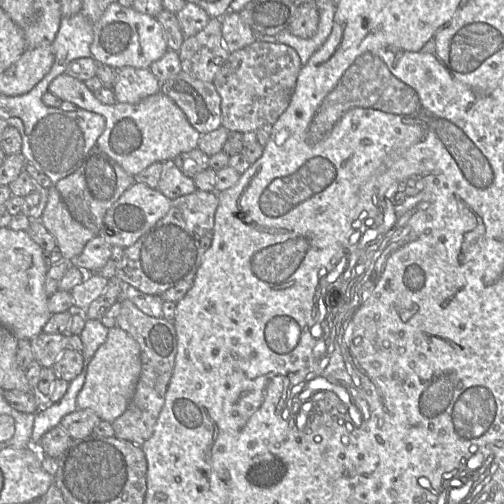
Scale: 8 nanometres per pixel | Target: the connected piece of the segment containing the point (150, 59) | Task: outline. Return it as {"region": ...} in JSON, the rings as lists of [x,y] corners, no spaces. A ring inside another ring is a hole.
{"region":[[[115,1],[94,23],[94,39],[90,51],[97,63],[103,63],[115,69],[126,66],[149,68],[168,51],[168,46],[164,30],[155,17],[140,13],[133,7],[124,7]]]}

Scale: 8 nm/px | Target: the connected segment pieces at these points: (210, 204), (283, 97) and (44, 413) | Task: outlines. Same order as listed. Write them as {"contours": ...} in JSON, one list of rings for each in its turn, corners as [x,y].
{"contours":[[[[196,189],[172,200],[168,213],[133,245],[124,249],[115,277],[145,294],[159,296],[186,279],[194,280],[212,242],[217,206],[216,191]]],[[[255,41],[230,53],[213,80],[213,84],[221,96],[221,125],[228,131],[241,133],[257,131],[258,128],[266,124],[274,125],[290,104],[302,66],[296,50],[283,43]]],[[[84,359],[81,373],[70,382],[67,392],[60,401],[43,405],[35,413],[31,444],[36,451],[41,452],[40,441],[43,435],[55,426],[60,425],[64,416],[78,409],[76,400],[84,385],[90,361]]]]}

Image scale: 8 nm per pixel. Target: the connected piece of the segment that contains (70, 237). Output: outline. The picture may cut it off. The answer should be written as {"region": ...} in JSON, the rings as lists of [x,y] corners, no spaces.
{"region":[[[55,185],[48,190],[48,201],[41,222],[55,238],[64,260],[80,255],[85,245],[96,236],[72,217]]]}

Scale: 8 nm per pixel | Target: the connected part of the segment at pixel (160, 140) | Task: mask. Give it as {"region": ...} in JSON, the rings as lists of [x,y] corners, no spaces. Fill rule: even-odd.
{"region":[[[61,74],[49,84],[48,92],[81,109],[102,115],[106,124],[96,145],[132,176],[155,162],[173,161],[181,153],[198,147],[201,134],[189,123],[173,100],[161,91],[135,104],[116,102],[106,105],[95,98],[83,81]]]}

